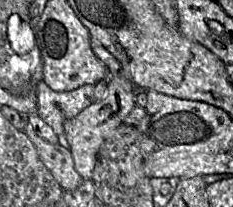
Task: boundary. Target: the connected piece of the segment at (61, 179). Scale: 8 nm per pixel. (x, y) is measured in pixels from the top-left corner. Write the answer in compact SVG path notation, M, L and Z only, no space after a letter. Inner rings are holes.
M22 114L22 118L26 125L25 134L34 144L40 160L51 172L62 190L76 190L84 180L75 170L74 160L69 148L63 147L59 143L52 144L40 138L28 123L29 115Z

